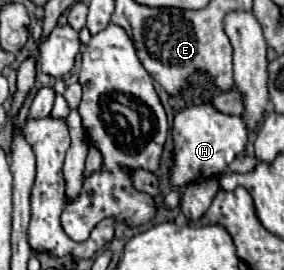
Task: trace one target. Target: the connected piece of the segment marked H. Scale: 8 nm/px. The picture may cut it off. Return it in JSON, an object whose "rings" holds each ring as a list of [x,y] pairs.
{"rings":[[[192,104],[180,110],[172,124],[174,138],[174,168],[170,178],[176,186],[186,186],[190,182],[218,178],[228,170],[230,164],[248,142],[248,132],[238,116],[228,116],[214,110],[210,104]]]}

